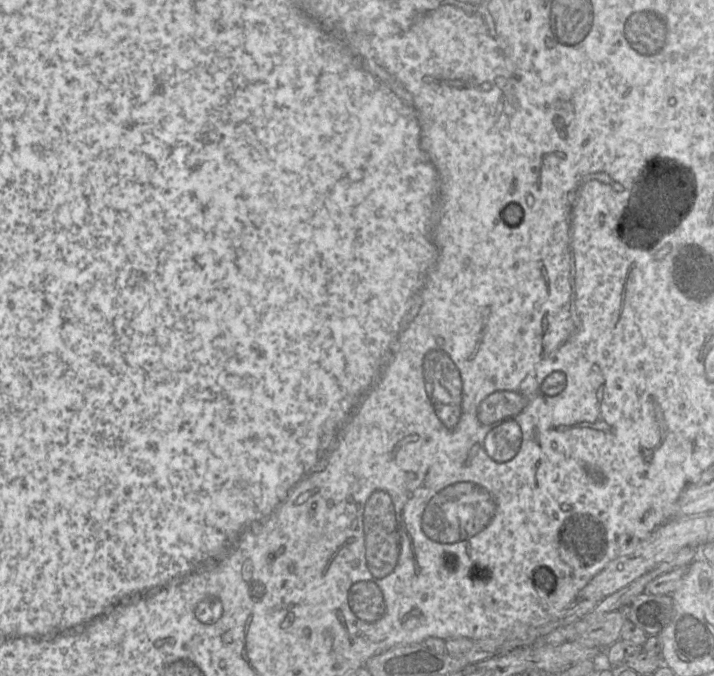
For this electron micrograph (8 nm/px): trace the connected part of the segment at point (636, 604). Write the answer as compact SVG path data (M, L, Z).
M642 593L618 611L648 636L658 636L672 618L674 603L671 595Z

